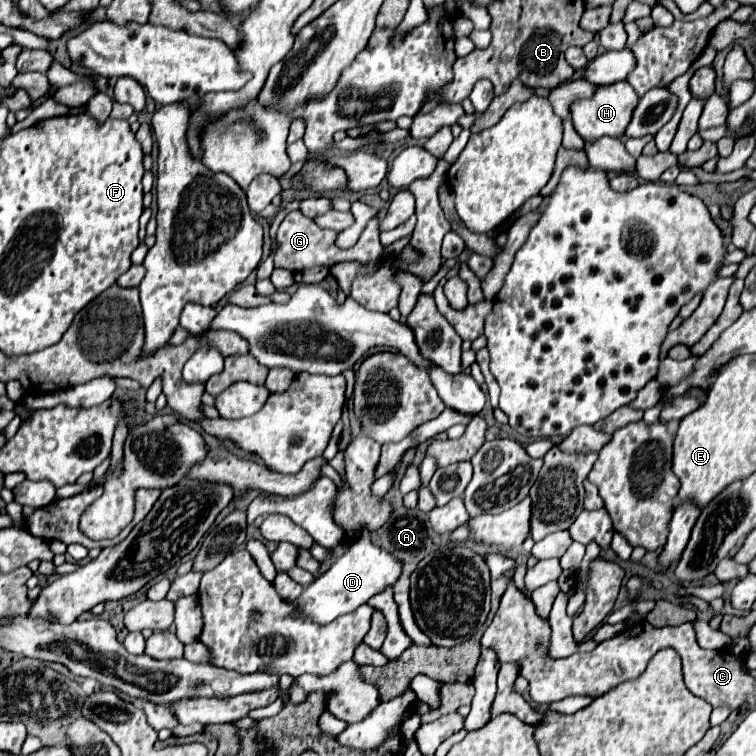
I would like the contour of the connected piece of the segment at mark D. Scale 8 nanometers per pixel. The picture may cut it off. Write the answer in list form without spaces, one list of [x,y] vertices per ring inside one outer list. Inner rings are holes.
[[[364,528],[362,538],[358,542],[354,542],[344,556],[336,558],[336,562],[324,576],[320,576],[314,584],[304,588],[304,594],[296,600],[296,606],[304,616],[312,618],[314,622],[328,624],[328,622],[336,620],[338,616],[356,610],[358,606],[366,604],[372,596],[384,592],[386,588],[390,588],[398,582],[400,572],[402,572],[402,562],[396,560],[384,548],[374,546],[370,542],[370,535],[368,529]]]

